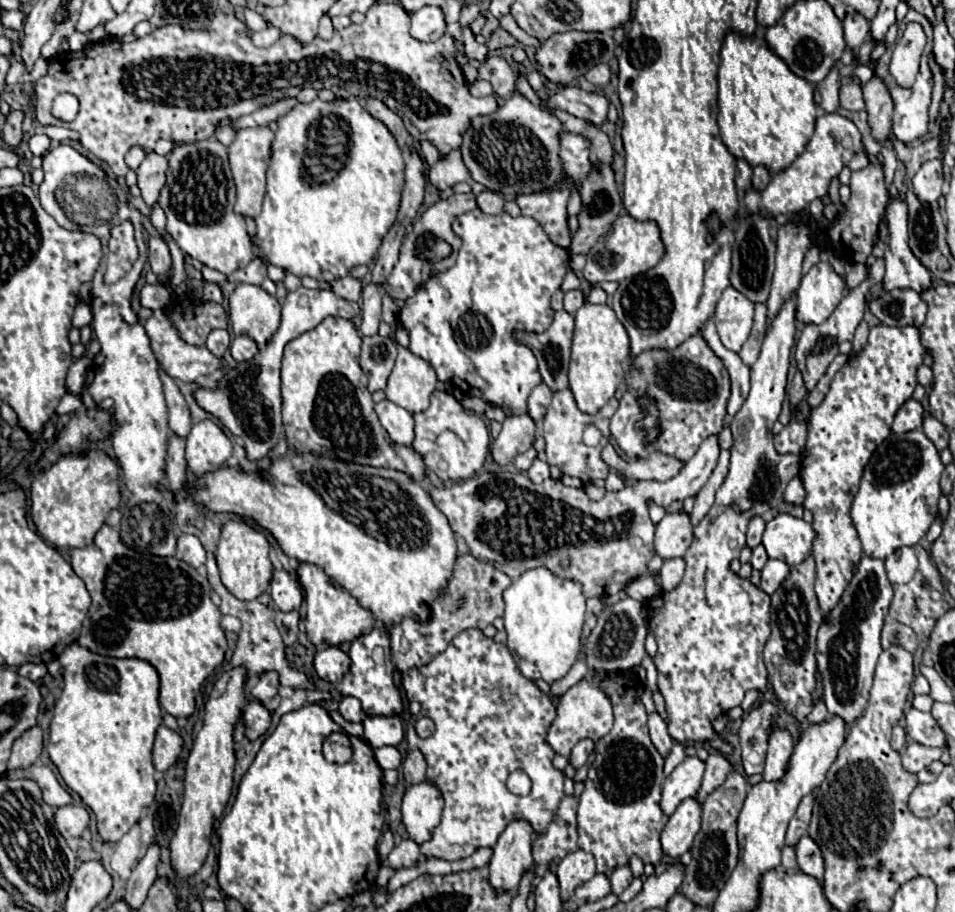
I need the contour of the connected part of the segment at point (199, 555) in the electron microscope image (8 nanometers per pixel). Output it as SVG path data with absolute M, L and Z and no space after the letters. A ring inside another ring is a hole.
M182 534L182 536L178 536L178 548L176 548L176 552L178 552L178 556L180 556L184 562L192 564L194 568L202 566L204 560L206 560L206 550L204 550L204 546L202 546L200 540L198 540L196 536L192 536L192 534Z

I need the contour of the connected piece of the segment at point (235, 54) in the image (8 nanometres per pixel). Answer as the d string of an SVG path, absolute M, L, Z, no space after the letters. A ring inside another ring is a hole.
M376 2L366 12L366 20L362 24L350 24L342 32L334 32L330 40L314 38L308 46L292 40L292 36L282 36L270 48L258 48L246 36L244 22L226 14L216 14L212 28L204 32L184 32L176 26L164 26L130 44L120 40L100 40L92 46L86 46L82 54L70 52L64 58L56 56L50 60L48 76L36 82L36 120L42 126L52 124L76 130L80 134L80 144L86 150L108 162L116 176L126 176L128 166L124 158L132 146L140 146L146 154L150 154L156 146L156 140L160 138L170 138L176 144L206 140L212 138L216 126L224 126L238 116L250 114L278 100L298 96L302 88L312 86L314 90L322 90L344 86L344 90L358 98L372 96L382 100L404 120L406 130L416 140L426 138L436 144L440 154L448 154L450 150L462 146L462 138L472 124L472 118L478 114L484 116L496 112L498 102L494 106L494 96L474 98L468 92L464 74L456 64L456 48L450 36L442 36L432 44L418 42L410 36L408 24L410 16L400 4ZM60 92L74 92L80 100L78 118L70 124L56 120L50 112L52 100Z

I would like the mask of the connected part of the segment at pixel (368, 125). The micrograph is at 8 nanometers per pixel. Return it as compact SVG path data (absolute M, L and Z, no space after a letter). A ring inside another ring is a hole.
M356 98L296 104L284 118L278 120L278 130L272 142L268 192L262 212L256 216L258 246L270 264L292 272L298 278L342 278L354 266L370 264L374 260L382 238L396 222L402 188L404 160L394 136L388 132L388 128L384 128L384 124L380 124L380 120L372 118ZM300 164L304 164L304 180L300 180Z

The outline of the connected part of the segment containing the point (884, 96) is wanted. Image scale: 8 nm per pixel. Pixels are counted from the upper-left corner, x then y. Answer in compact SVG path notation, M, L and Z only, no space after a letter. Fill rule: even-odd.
M872 76L864 84L864 102L868 112L868 122L872 128L872 134L878 142L884 142L890 136L892 126L892 98L886 88L886 82L880 76Z

